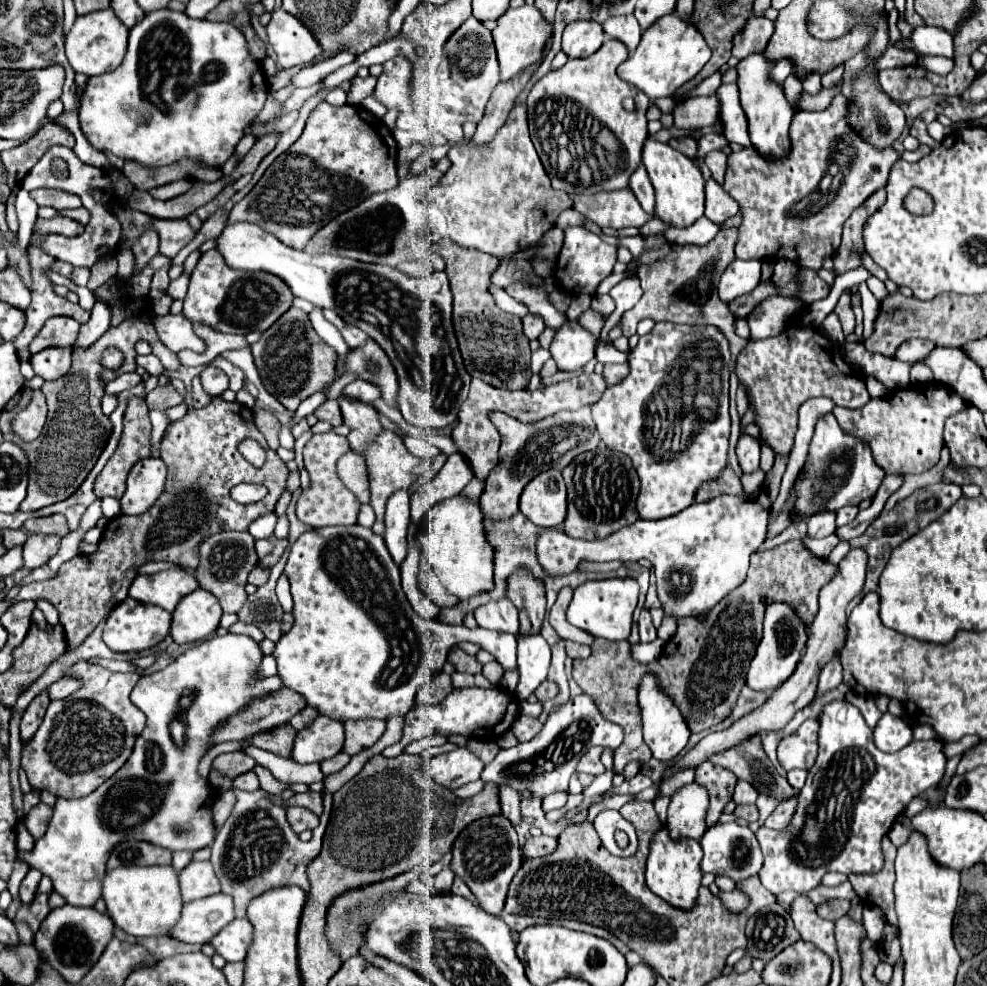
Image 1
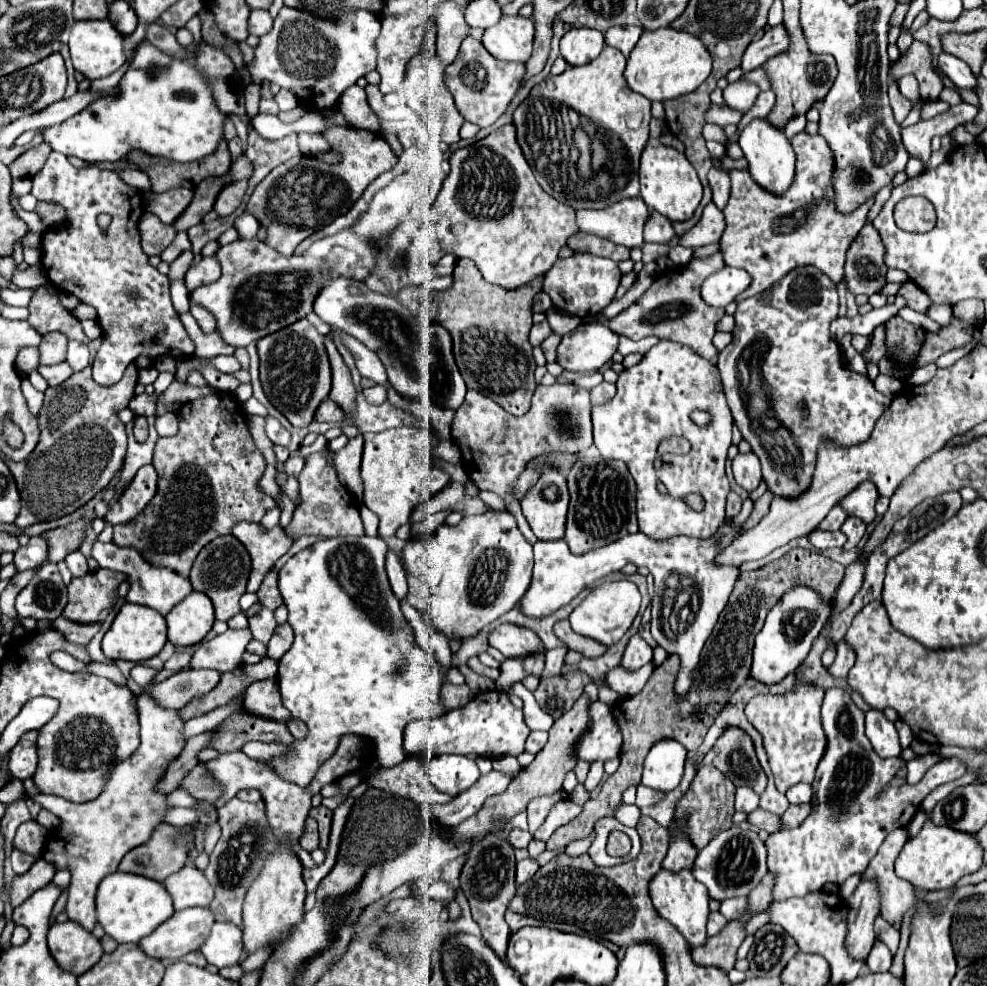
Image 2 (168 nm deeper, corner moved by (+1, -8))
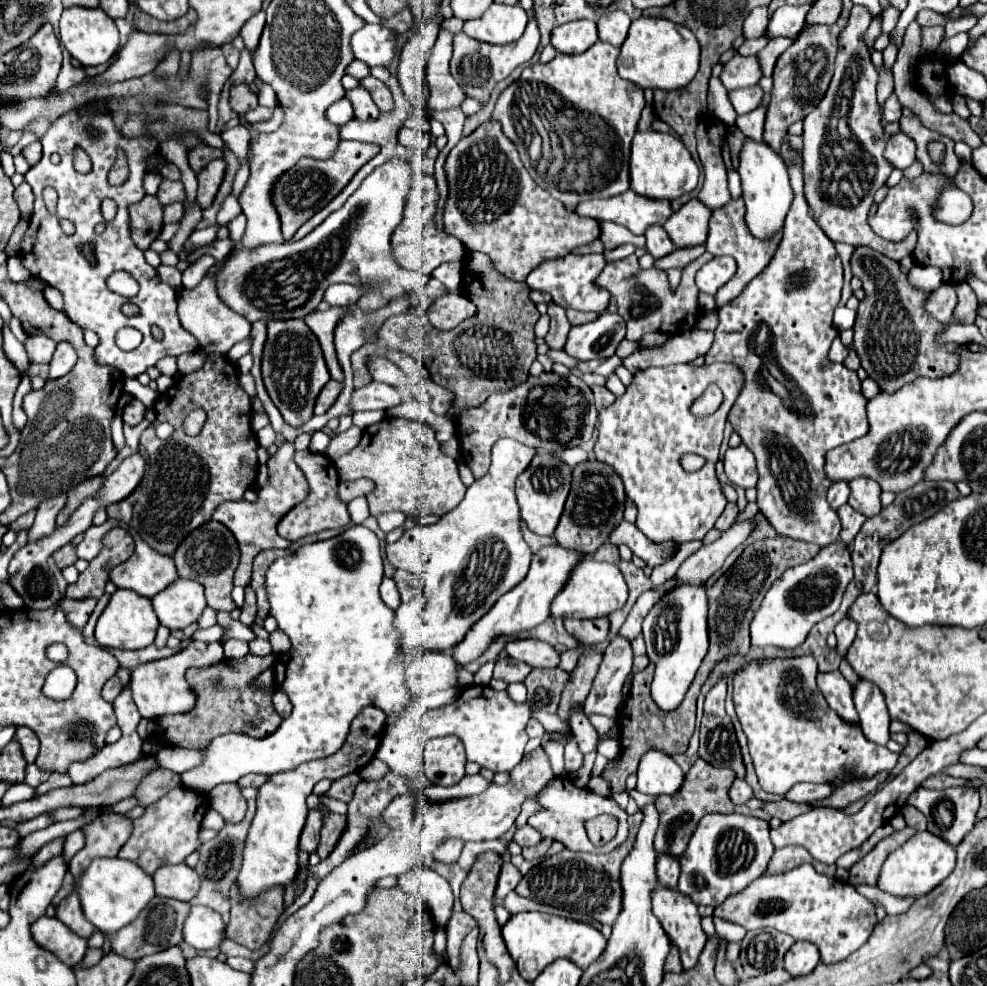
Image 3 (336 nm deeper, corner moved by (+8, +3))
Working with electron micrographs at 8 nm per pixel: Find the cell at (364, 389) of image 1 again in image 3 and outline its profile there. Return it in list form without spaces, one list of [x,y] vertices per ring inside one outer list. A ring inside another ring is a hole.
[[[371,381],[369,385],[357,389],[351,397],[351,409],[353,413],[357,411],[387,411],[395,405],[399,405],[403,399],[399,391],[391,385]]]

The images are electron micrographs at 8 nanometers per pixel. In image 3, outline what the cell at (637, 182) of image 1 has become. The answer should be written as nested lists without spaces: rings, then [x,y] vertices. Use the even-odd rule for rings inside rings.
[[[653,227],[653,229],[647,229],[645,233],[645,239],[647,239],[647,253],[651,253],[655,259],[661,259],[661,257],[667,257],[675,247],[673,243],[669,241],[667,233],[663,227]]]

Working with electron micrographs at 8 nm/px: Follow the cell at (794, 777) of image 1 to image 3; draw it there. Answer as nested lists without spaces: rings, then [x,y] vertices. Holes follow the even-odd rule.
[[[805,783],[805,785],[795,785],[785,799],[789,801],[797,801],[797,803],[813,803],[813,801],[821,801],[827,799],[835,793],[837,787],[833,785],[813,785],[813,783]]]

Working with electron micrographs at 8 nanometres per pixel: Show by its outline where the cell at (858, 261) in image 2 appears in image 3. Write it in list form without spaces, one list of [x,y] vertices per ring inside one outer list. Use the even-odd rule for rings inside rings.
[[[857,247],[851,257],[851,269],[863,281],[867,295],[857,309],[851,347],[859,355],[861,367],[877,381],[881,391],[895,393],[917,377],[947,377],[959,369],[959,345],[949,343],[949,347],[939,347],[935,343],[943,325],[925,311],[929,293],[911,287],[899,263],[869,247]]]

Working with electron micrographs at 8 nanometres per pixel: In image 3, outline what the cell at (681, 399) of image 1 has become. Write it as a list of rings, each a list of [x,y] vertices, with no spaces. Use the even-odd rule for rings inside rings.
[[[733,363],[649,367],[635,373],[627,393],[599,413],[595,459],[613,467],[621,477],[627,497],[633,499],[639,509],[635,525],[653,543],[675,541],[681,545],[695,539],[701,541],[723,513],[727,499],[715,477],[715,463],[719,459],[727,413],[741,393],[743,383],[745,377]],[[709,383],[719,385],[723,391],[723,403],[713,415],[695,417],[689,409]],[[683,453],[701,455],[705,465],[695,473],[685,473],[679,469],[679,457]]]

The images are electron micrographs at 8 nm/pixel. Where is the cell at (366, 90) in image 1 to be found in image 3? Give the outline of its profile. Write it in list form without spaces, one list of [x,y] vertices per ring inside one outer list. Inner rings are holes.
[[[369,75],[369,77],[361,79],[359,83],[361,83],[361,87],[365,87],[365,89],[371,93],[373,101],[377,103],[377,107],[379,107],[381,111],[389,111],[389,109],[393,109],[391,93],[389,93],[389,89],[387,89],[387,85],[385,85],[383,81],[379,81],[379,79],[375,79],[375,77]]]

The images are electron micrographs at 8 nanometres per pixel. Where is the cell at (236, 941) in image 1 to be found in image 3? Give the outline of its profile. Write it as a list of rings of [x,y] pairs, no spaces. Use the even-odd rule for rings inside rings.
[[[193,905],[183,925],[183,941],[195,949],[219,947],[225,939],[225,925],[219,913],[209,907]]]

